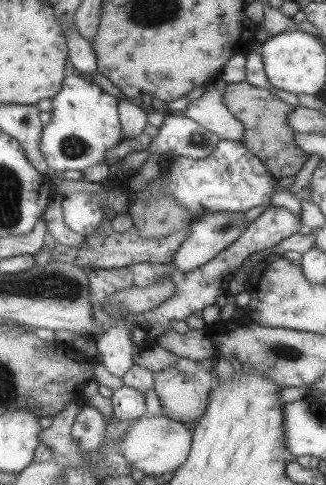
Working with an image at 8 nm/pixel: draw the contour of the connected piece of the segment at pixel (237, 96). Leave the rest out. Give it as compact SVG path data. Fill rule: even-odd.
M247 81L227 84L223 92L223 103L245 126L241 141L247 146L247 150L258 157L269 172L274 174L275 179L292 177L301 171L310 154L301 151L295 144L296 131L287 123L287 115L293 111L293 107L270 90L253 86Z

